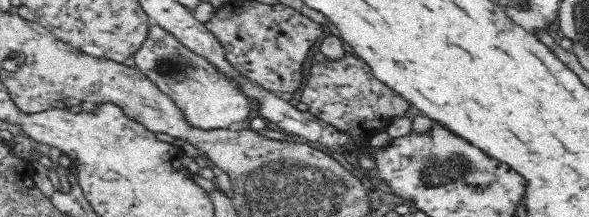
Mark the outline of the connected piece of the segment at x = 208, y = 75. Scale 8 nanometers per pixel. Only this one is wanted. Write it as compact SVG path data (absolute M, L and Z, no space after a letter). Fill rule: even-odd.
M150 23L145 41L134 53L134 63L181 109L188 128L211 132L230 130L236 125L244 127L244 120L250 113L249 100L208 61L187 49L163 26Z

